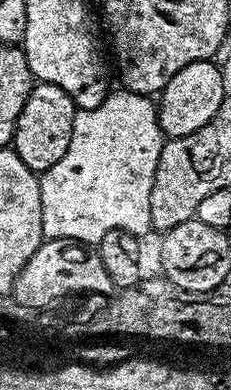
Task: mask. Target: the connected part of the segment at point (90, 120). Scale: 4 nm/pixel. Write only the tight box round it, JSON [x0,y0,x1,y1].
[39,90,166,245]

